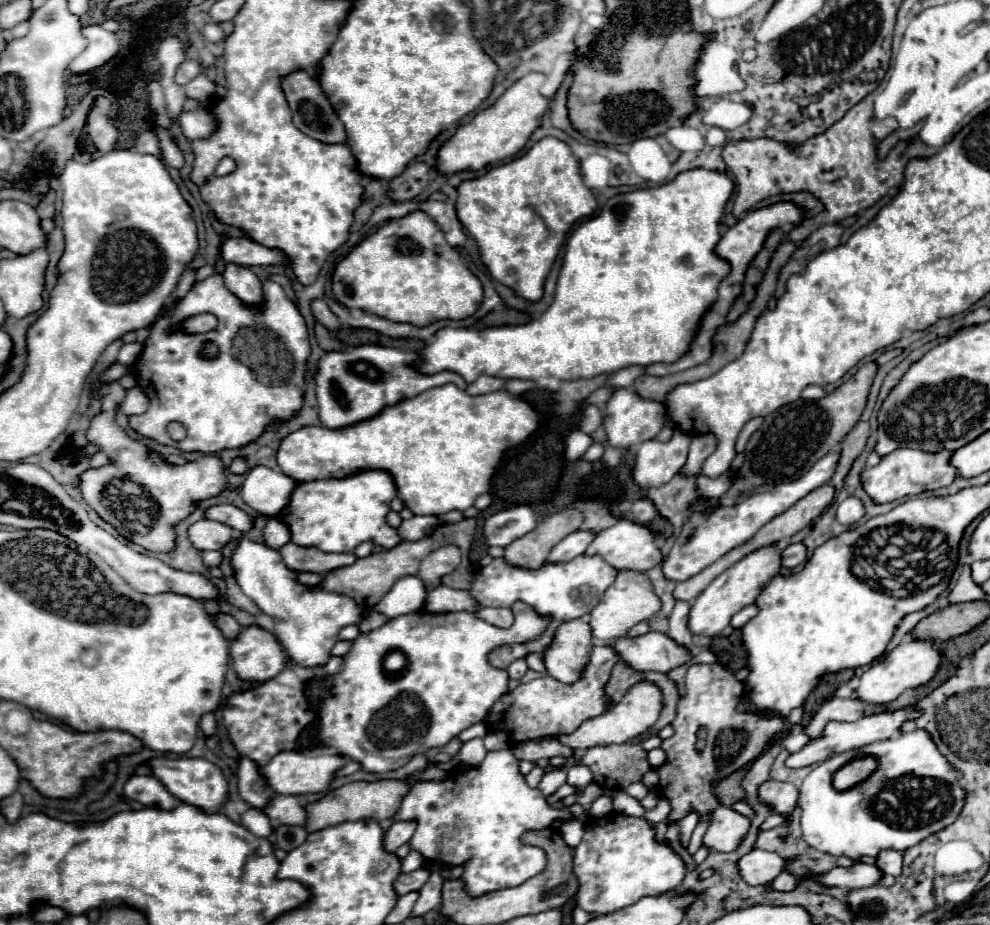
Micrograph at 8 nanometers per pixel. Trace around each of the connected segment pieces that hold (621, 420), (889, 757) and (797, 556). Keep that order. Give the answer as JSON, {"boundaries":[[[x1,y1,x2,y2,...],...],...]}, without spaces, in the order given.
{"boundaries":[[[620,387,620,389,616,389,612,393,612,397,608,399,608,405,606,405,604,427,606,427,608,443,612,447,632,447,632,445,636,445,640,441,652,439,664,427,664,417,666,417,664,403,652,401,652,399,644,399,634,389]],[[928,731,900,733,852,753,878,759,878,769,860,785,848,791,836,791,832,787,834,771,844,765,844,753,838,753,814,767,800,787,802,837,814,849,850,859,862,855,878,857,886,849,906,851,958,819,968,793,958,785,958,771,938,751]],[[792,543,782,551,782,567,794,569,796,565,806,561,806,545,804,543]]]}

